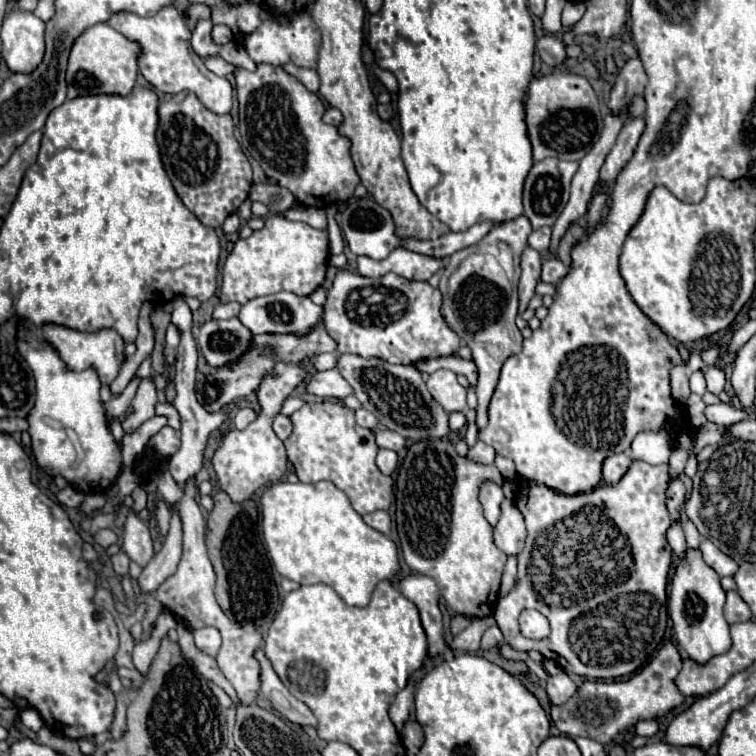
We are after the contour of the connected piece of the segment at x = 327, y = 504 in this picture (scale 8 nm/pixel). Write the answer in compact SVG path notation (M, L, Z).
M277 481L273 483L261 495L261 517L263 517L263 537L267 541L275 569L283 577L297 581L299 585L325 583L333 587L347 605L357 605L357 607L367 605L375 585L381 579L391 579L399 571L395 543L389 537L381 535L379 531L371 529L361 519L361 515L351 507L347 495L339 487L335 487L331 481L319 481L319 483Z

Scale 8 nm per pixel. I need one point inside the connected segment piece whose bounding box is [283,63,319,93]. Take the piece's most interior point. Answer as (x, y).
(308, 77)

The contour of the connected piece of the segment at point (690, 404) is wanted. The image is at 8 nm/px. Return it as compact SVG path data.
M691 393L686 403L686 410L689 415L689 425L694 430L699 430L705 423L707 423L707 419L704 415L704 410L706 408L706 404L703 402L702 397Z

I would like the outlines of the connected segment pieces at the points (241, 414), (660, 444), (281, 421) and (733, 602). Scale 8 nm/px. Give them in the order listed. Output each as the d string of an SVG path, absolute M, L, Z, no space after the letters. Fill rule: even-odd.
M243 407L243 409L239 409L237 413L235 413L235 419L233 419L233 425L237 427L237 429L245 429L249 423L253 423L255 419L257 419L257 411L253 411L253 409L249 409L249 407Z
M669 429L659 433L641 433L631 443L631 459L645 461L649 465L661 465L669 461Z
M277 415L273 419L273 431L275 431L275 435L279 439L287 439L291 435L291 423L289 423L289 419L285 415Z
M727 591L725 619L727 619L727 623L739 623L739 621L749 621L749 619L751 619L751 609L749 609L749 605L739 597L737 591Z

